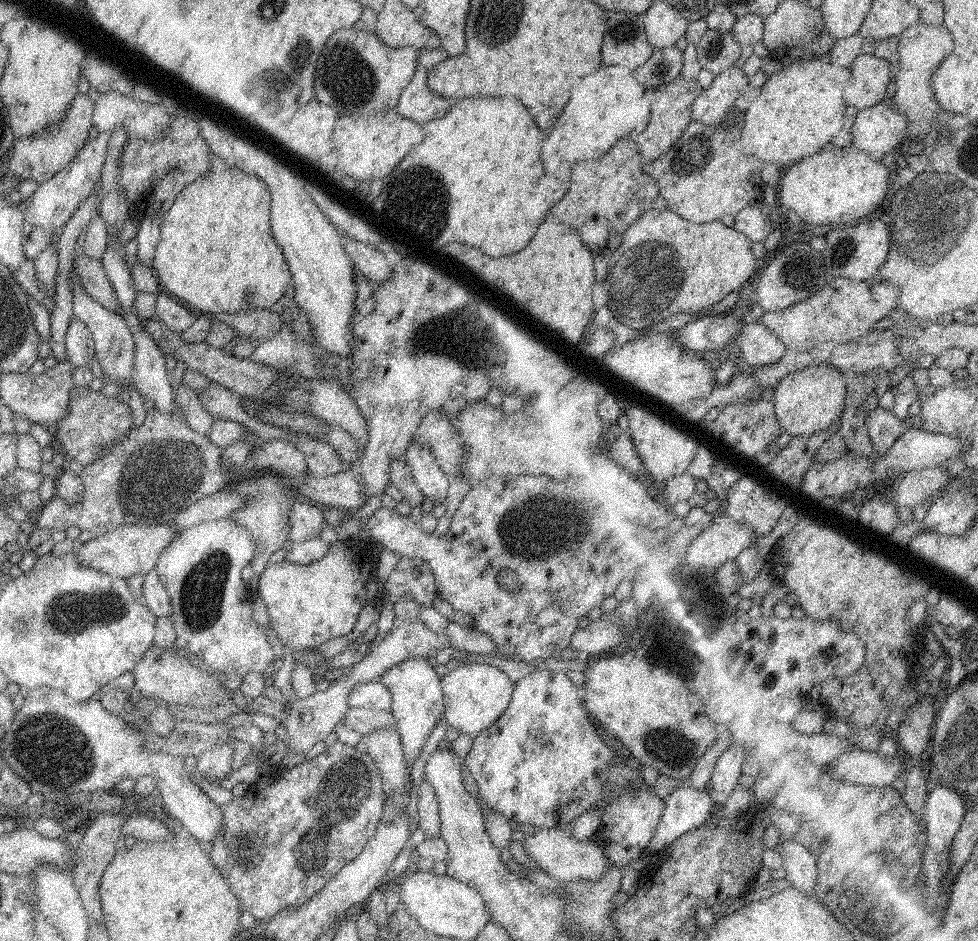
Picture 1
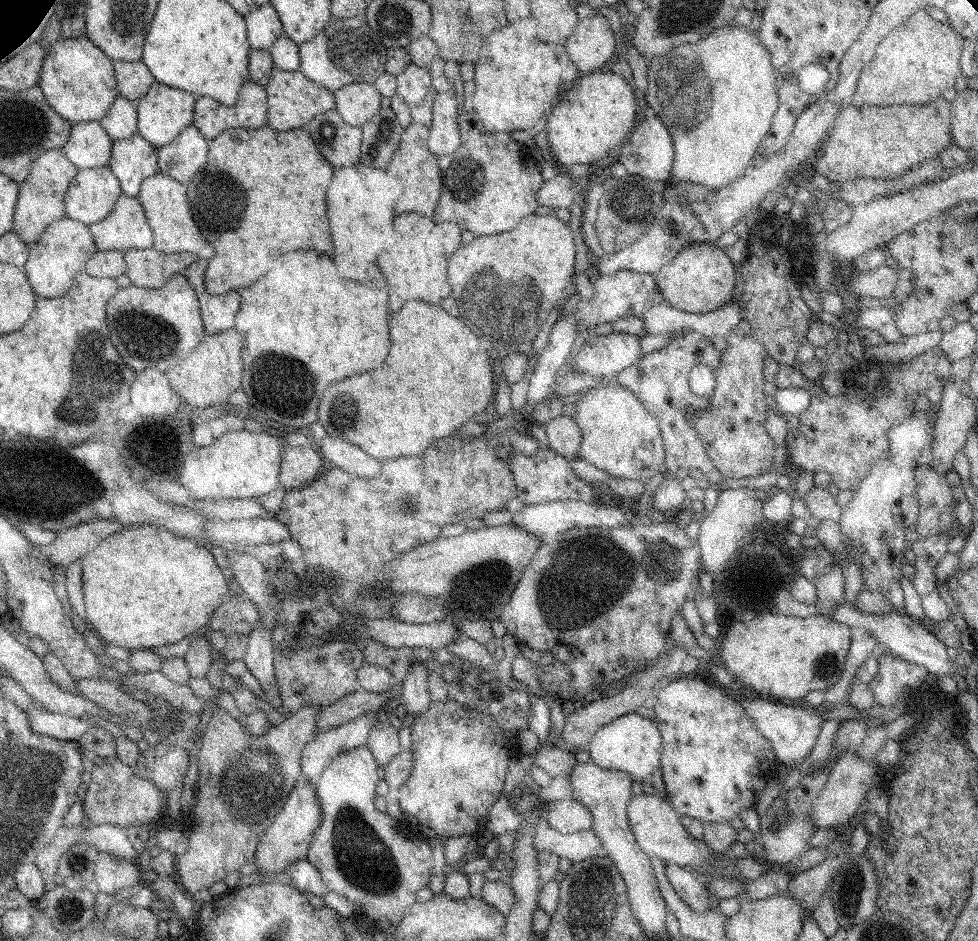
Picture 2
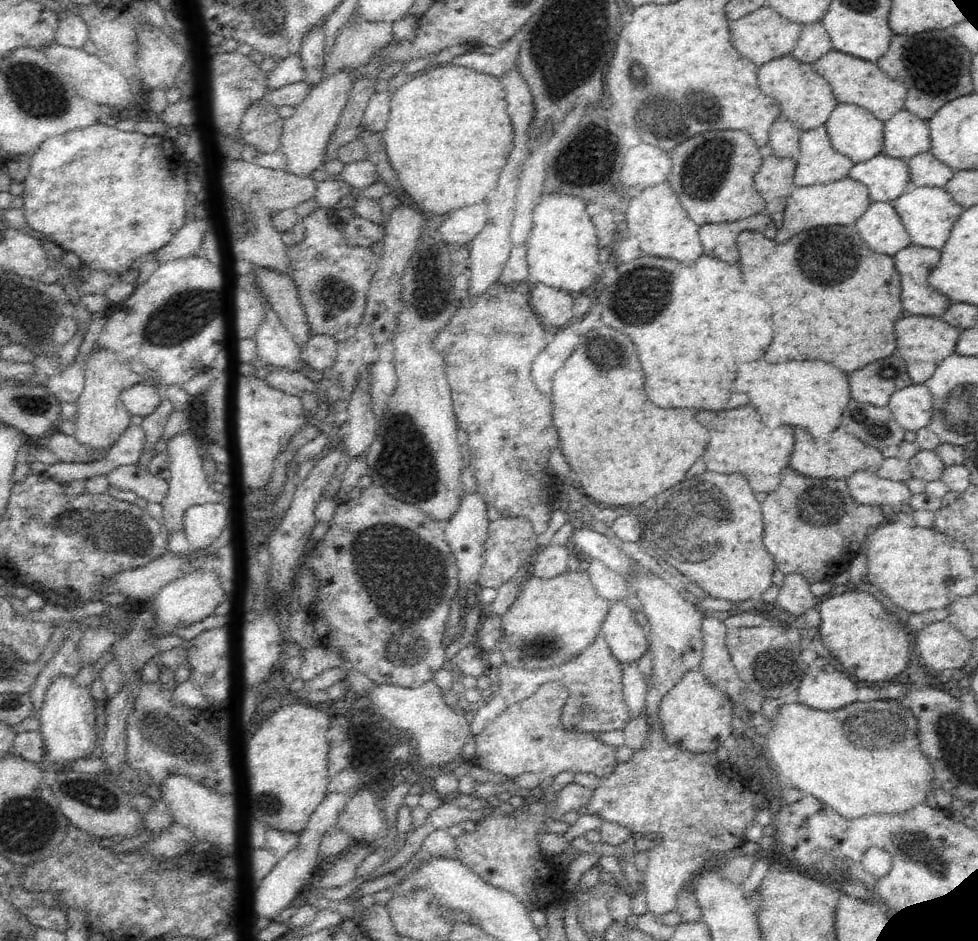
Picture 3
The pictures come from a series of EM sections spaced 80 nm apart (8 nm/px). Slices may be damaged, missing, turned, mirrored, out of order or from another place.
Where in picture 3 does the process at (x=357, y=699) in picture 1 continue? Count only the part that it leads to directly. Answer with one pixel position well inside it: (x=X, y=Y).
(x=203, y=523)

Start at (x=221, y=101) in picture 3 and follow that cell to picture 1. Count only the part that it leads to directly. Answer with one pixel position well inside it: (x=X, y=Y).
(x=44, y=400)

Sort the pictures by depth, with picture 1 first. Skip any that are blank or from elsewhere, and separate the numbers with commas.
1, 2, 3

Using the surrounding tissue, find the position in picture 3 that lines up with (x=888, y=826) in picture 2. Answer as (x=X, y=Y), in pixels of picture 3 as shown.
(x=146, y=837)

